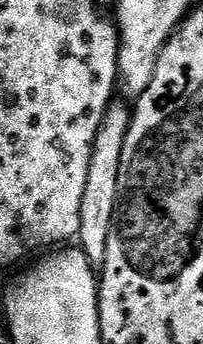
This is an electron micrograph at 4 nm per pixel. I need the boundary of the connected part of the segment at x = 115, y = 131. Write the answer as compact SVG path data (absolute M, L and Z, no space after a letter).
M119 100L112 101L102 119L102 127L94 139L90 155L90 171L86 171L86 189L82 191L82 223L78 245L96 267L104 264L106 239L110 239L110 223L114 219L118 199L118 167L122 163L122 143L126 143L126 131L132 122L129 106L124 106L125 102Z

